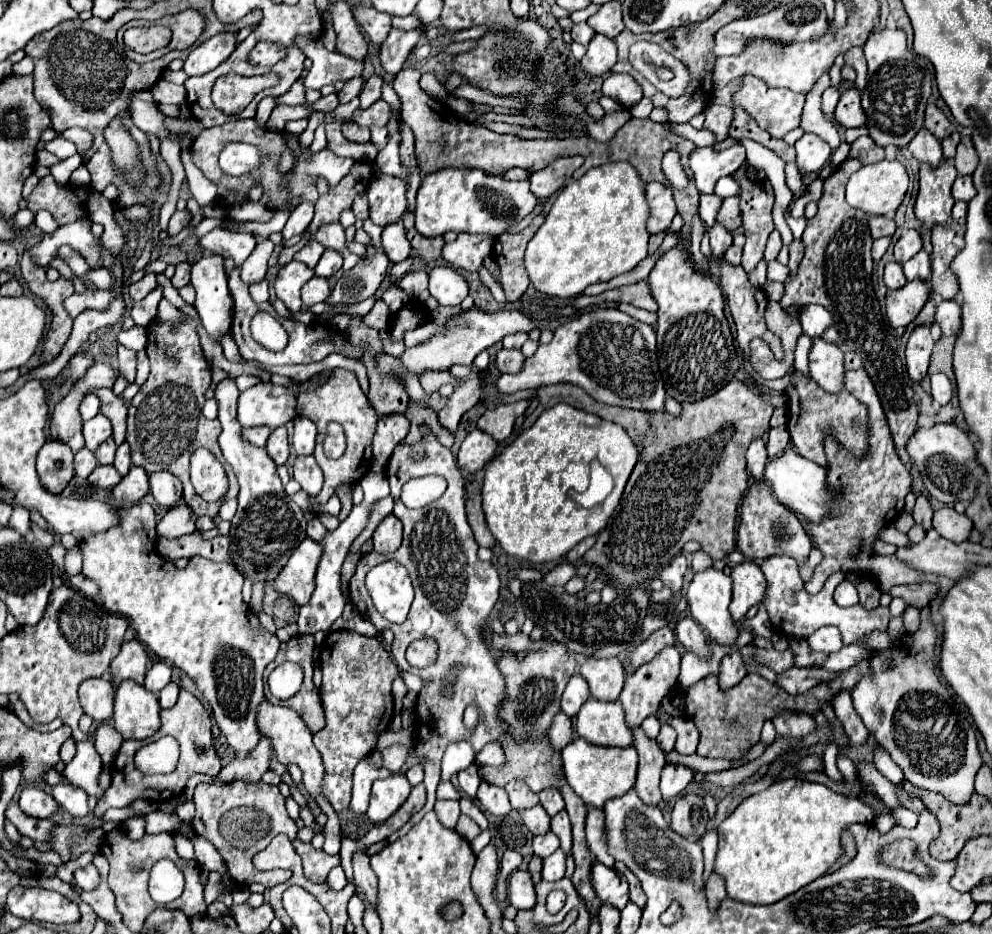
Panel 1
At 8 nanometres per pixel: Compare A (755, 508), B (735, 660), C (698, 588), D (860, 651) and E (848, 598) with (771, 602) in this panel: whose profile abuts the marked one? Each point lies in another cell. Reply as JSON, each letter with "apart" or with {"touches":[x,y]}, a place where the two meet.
{"A":{"touches":[779,555]},"B":"apart","C":"apart","D":{"touches":[852,644]},"E":{"touches":[836,602]}}

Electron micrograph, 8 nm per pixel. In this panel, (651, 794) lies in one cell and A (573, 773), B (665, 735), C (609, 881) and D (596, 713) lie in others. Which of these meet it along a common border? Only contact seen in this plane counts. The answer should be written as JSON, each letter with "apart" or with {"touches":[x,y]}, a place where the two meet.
{"A":{"touches":[637,763]},"B":{"touches":[659,747]},"C":"apart","D":{"touches":[632,737]}}

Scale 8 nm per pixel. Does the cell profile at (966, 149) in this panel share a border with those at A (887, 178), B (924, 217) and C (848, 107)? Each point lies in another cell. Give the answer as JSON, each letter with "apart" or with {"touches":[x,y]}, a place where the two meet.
{"A":"apart","B":{"touches":[955,166]},"C":"apart"}

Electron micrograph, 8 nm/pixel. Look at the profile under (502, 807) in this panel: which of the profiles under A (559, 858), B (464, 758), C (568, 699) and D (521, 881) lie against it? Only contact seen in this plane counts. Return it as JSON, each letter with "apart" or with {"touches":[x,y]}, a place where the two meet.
{"A":"apart","B":"apart","C":"apart","D":"apart"}

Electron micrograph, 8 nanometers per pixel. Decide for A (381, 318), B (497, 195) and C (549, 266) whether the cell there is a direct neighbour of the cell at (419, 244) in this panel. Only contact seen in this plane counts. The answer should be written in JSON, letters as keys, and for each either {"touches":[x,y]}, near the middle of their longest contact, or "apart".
{"A":"apart","B":{"touches":[419,232]},"C":"apart"}

